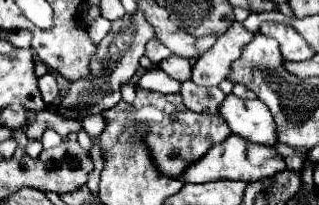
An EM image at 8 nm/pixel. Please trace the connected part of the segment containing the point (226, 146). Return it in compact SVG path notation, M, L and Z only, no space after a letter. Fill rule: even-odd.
M231 134L225 142L221 142L219 146L213 146L203 158L199 158L199 162L189 164L177 176L177 180L183 182L183 184L205 184L205 182L215 182L215 180L255 182L255 180L263 180L263 178L267 178L271 174L277 174L281 170L285 170L285 162L275 152L275 148L253 144L253 142L245 140L245 138L239 138L239 136Z

